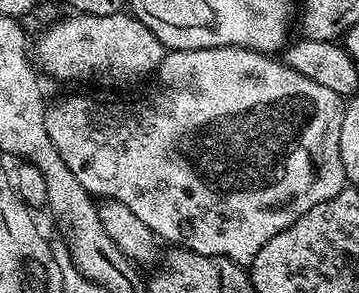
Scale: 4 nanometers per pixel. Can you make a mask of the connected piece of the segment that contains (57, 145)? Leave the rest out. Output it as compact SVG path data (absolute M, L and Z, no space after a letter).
M219 46L213 50L173 50L165 53L154 79L160 87L145 106L103 106L100 102L88 102L76 94L47 107L44 115L46 132L58 156L66 164L84 190L97 199L115 200L126 204L142 224L146 224L159 239L176 248L187 248L206 256L223 256L232 262L250 264L254 256L278 232L282 232L294 220L298 220L310 208L338 196L342 189L342 171L338 136L342 132L342 98L322 84L294 72L283 61L271 62L269 55L255 50L242 50L238 46Z

